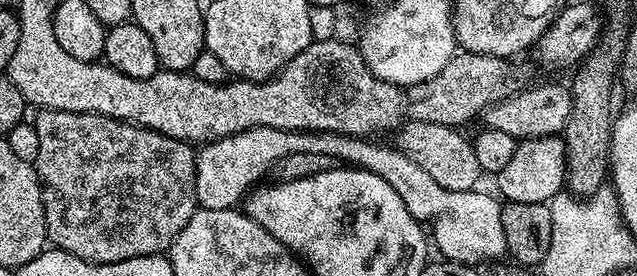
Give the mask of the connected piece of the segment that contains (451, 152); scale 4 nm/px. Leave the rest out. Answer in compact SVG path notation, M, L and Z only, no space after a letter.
M409 119L401 123L395 133L397 136L394 146L399 152L406 154L406 158L418 162L418 166L422 166L422 170L426 170L426 174L430 174L430 178L438 182L438 186L455 192L470 192L479 185L476 183L482 179L482 173L478 158L474 155L472 140L462 133L460 128Z

